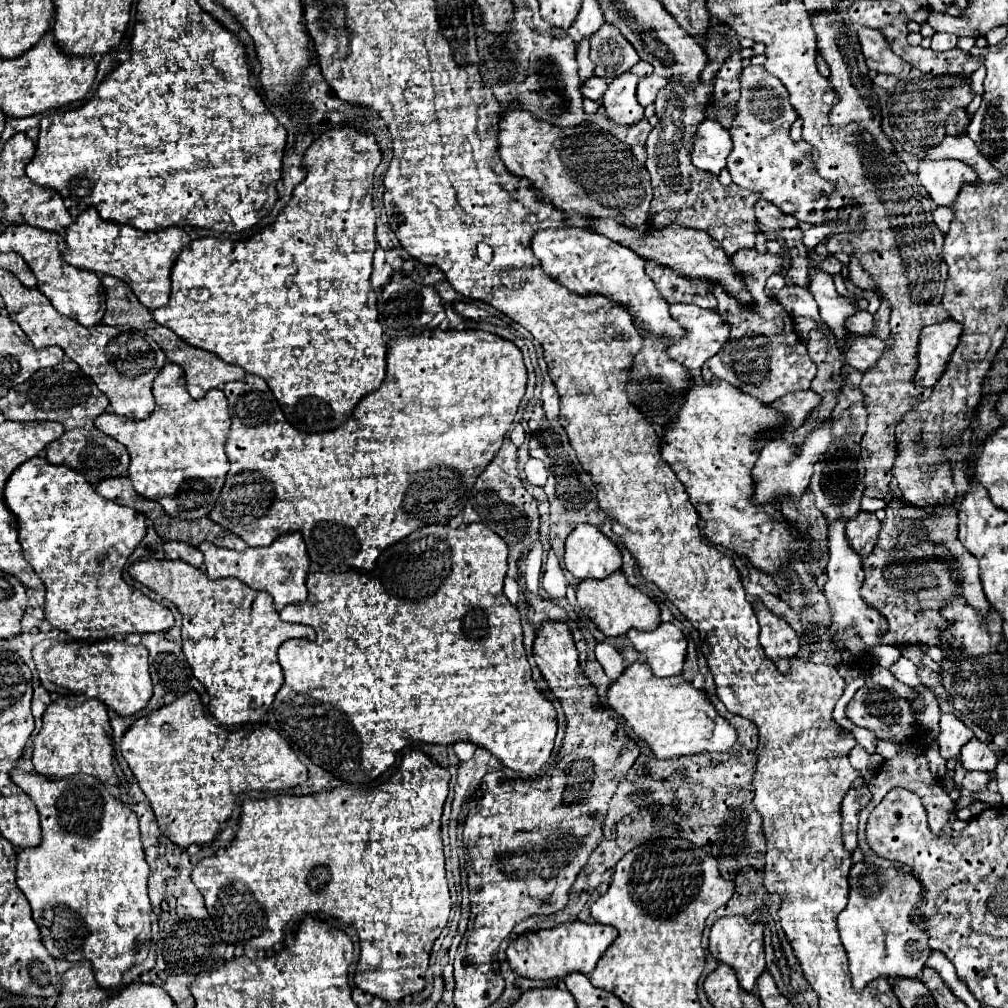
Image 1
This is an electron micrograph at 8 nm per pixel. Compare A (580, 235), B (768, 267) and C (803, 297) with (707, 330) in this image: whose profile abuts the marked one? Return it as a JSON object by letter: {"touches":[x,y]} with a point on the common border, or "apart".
{"A":{"touches":[679,323]},"B":{"touches":[726,341]},"C":"apart"}

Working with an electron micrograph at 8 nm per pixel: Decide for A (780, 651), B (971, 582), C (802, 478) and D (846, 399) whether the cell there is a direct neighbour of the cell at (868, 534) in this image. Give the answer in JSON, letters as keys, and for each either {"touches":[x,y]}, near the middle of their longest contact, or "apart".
{"A":"apart","B":{"touches":[875,542]},"C":"apart","D":{"touches":[853,518]}}

